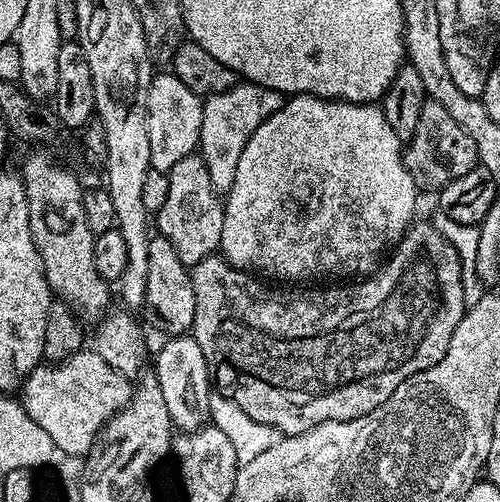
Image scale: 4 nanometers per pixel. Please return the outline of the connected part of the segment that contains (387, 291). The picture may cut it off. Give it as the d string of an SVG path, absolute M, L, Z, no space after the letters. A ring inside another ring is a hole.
M292 94L292 95L289 95L289 96L288 96L288 97L287 97L287 99L285 99L285 101L284 101L284 105L282 105L282 106L281 106L281 107L280 107L280 108L279 108L279 110L277 110L277 111L276 111L276 112L275 112L275 113L274 113L274 114L270 114L270 118L266 118L266 122L262 122L262 126L258 126L258 130L254 130L254 134L250 134L250 142L246 142L246 150L242 150L242 158L238 158L238 171L237 171L237 172L235 172L235 173L234 173L234 186L230 186L230 190L229 190L229 191L228 191L228 192L227 192L227 194L226 194L226 199L225 199L225 200L224 200L224 217L223 217L223 218L222 218L222 238L221 238L221 239L220 239L220 247L219 247L219 251L220 251L220 252L221 252L221 253L223 253L223 252L224 252L224 256L225 256L225 258L226 258L226 259L228 259L228 260L229 260L229 261L228 261L228 260L223 260L223 258L222 258L222 257L220 257L220 254L213 254L213 255L211 255L211 256L207 256L207 257L206 257L206 258L202 258L202 262L198 262L198 263L197 263L197 264L193 264L193 265L191 265L191 268L190 268L190 271L191 271L191 275L192 275L192 285L193 285L193 286L194 286L194 322L193 322L193 323L192 323L192 331L191 331L191 333L190 333L190 335L192 335L192 336L193 336L193 338L194 338L194 339L195 339L195 340L196 340L196 341L197 341L197 342L198 342L198 346L202 346L202 354L203 354L203 355L204 355L204 357L205 357L205 358L206 358L206 362L207 362L207 363L208 363L208 370L209 370L209 373L210 373L210 375L211 375L211 377L212 377L212 379L213 379L213 381L214 381L214 384L215 384L215 387L216 387L216 388L217 388L217 389L218 389L218 392L219 392L219 395L221 395L221 396L225 396L225 397L226 397L226 398L227 398L227 399L228 399L228 400L233 400L233 401L234 401L234 403L235 403L235 404L236 404L236 405L237 405L237 406L238 406L238 410L242 410L242 414L246 414L246 415L247 415L247 416L248 416L248 417L250 417L250 418L251 418L251 420L253 420L253 421L254 421L254 422L262 422L262 423L263 423L263 424L265 424L265 425L266 425L266 426L270 426L270 427L271 427L271 428L277 428L277 430L278 430L278 431L279 431L279 432L280 432L280 433L282 433L282 434L283 434L283 435L285 435L285 436L293 436L293 435L294 435L294 434L302 434L302 433L303 433L303 432L305 432L305 431L306 431L306 430L310 430L310 429L311 429L311 428L313 428L313 427L314 427L314 426L318 426L318 425L319 425L319 424L321 424L321 423L322 423L322 422L334 422L334 421L335 421L335 420L353 420L353 419L354 419L354 418L358 418L358 417L359 417L359 416L361 416L361 415L362 415L362 414L370 414L370 410L374 410L374 409L375 409L375 408L377 408L377 407L378 407L378 406L382 406L382 402L386 402L386 398L390 398L390 394L394 394L394 390L398 390L398 386L402 386L402 382L406 382L406 378L410 378L410 377L411 377L411 376L413 376L413 375L414 375L414 374L418 374L418 373L419 373L419 372L421 372L421 371L422 371L422 370L426 370L426 369L427 369L427 368L429 368L429 367L430 367L430 366L434 366L434 362L439 362L439 360L440 360L440 359L442 359L442 354L446 354L446 349L448 349L448 347L450 347L450 338L454 338L454 330L458 330L458 322L462 322L462 318L463 318L463 317L464 317L464 313L465 313L465 311L466 311L466 299L465 299L465 300L464 300L464 272L466 272L466 268L465 268L465 265L463 265L463 264L461 264L461 262L460 262L460 256L459 256L459 254L457 254L457 253L456 253L456 251L455 251L455 250L454 250L454 246L450 246L450 242L446 242L446 238L442 238L442 234L438 234L438 230L437 230L437 229L436 229L436 227L434 227L434 226L433 226L433 224L431 224L431 222L424 222L424 224L416 224L416 225L414 225L414 226L413 226L413 228L412 228L412 229L410 229L410 230L409 230L409 232L408 232L408 233L406 233L406 234L405 234L405 236L404 236L404 231L406 231L406 230L407 230L407 228L408 228L408 227L410 227L410 226L411 226L411 224L412 224L412 215L414 215L414 214L415 214L415 212L416 212L416 196L417 196L417 197L418 197L418 189L417 189L417 186L416 186L416 183L415 183L415 182L414 182L414 178L410 178L410 174L409 174L409 173L408 173L408 171L407 171L407 170L406 170L406 166L405 166L405 165L404 165L404 154L403 154L403 151L402 151L402 142L401 142L401 140L400 140L400 139L399 139L399 138L398 138L398 134L394 134L394 130L390 130L390 122L386 122L386 118L385 118L385 117L384 117L384 109L383 109L383 107L380 107L380 106L377 106L377 105L376 105L376 104L375 104L375 103L370 103L370 104L345 104L345 103L344 103L344 101L343 101L343 100L323 100L323 98L322 98L322 97L320 97L320 96L301 96L301 95L299 95L299 94ZM399 240L400 240L400 245L398 245L398 246L397 246L397 248L396 248L396 253L394 253L394 254L393 254L393 256L392 256L392 257L390 257L390 258L389 258L389 260L388 260L388 261L386 261L386 262L385 262L385 264L384 264L384 265L382 265L382 266L381 266L381 268L380 268L380 269L378 269L378 270L377 270L377 272L376 272L376 273L374 273L374 274L373 274L373 276L368 276L368 277L366 277L366 278L365 278L365 280L360 280L360 281L358 281L358 282L357 282L357 284L344 284L344 285L342 285L342 286L341 286L341 288L267 288L267 286L266 286L266 285L264 285L264 284L259 284L259 282L258 282L258 281L256 281L256 280L255 280L255 278L254 278L254 277L252 277L252 276L247 276L247 274L246 274L246 273L244 273L244 272L257 272L257 274L258 274L258 275L260 275L260 276L269 276L269 278L270 278L270 279L272 279L272 280L324 280L324 279L326 279L326 278L327 278L327 276L344 276L344 275L346 275L346 274L347 274L347 272L348 272L348 260L353 260L353 262L354 262L354 263L356 263L356 264L368 264L368 263L370 263L370 262L371 262L371 260L376 260L376 259L378 259L378 258L379 258L379 256L380 256L380 255L382 255L382 254L383 254L383 252L384 252L384 251L386 251L386 250L387 250L387 248L388 248L388 247L390 247L390 246L391 246L391 244L396 244L396 243L398 243L398 242L399 242Z

